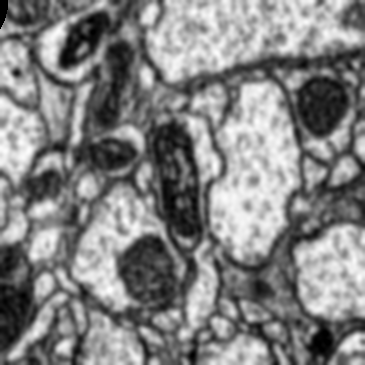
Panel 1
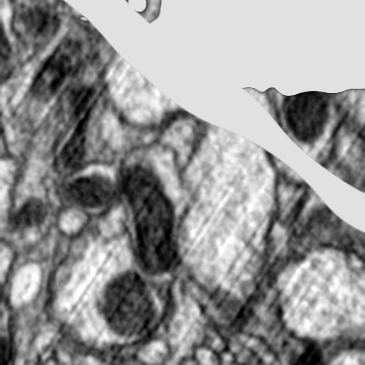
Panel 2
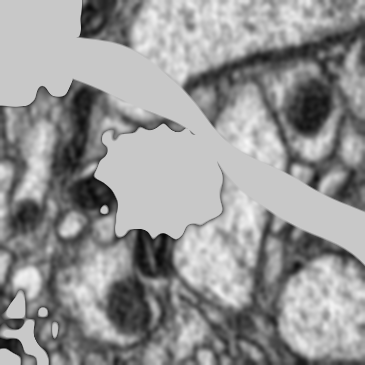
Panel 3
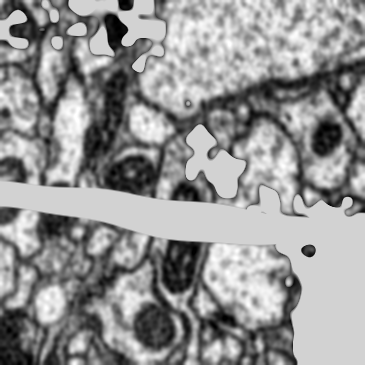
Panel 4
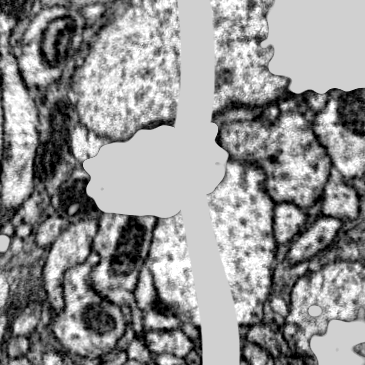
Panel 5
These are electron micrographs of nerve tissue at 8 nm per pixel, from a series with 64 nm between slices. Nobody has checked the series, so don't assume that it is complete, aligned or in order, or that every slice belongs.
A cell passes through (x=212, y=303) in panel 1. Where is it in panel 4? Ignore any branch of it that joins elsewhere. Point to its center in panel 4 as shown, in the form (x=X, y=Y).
(x=215, y=349)

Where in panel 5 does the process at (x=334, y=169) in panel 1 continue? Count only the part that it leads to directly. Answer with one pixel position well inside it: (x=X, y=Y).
(x=319, y=237)

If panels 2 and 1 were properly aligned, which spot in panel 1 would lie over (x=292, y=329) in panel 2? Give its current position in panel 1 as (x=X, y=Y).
(x=307, y=308)

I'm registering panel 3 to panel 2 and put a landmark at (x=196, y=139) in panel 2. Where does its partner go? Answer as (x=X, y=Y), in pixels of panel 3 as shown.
(x=213, y=112)

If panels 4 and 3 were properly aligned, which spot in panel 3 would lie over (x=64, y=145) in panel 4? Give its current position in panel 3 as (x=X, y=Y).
(x=30, y=163)

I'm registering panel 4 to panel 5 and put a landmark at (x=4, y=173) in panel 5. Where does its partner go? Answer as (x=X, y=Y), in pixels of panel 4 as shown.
(x=52, y=152)

